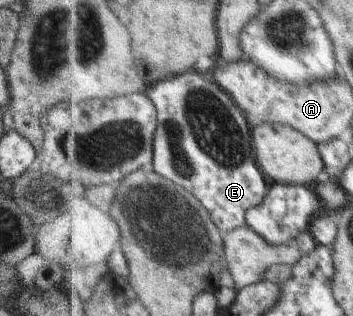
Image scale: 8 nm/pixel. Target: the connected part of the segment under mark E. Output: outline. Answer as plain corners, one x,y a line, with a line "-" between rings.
189,71
175,78
165,78
163,82
149,83
146,95
158,110
158,129
154,138
153,172
189,190
203,206
210,210
215,224
224,233
231,232
247,224
247,211
255,208
267,198
273,182
263,172
253,150
252,124
244,110
239,108
235,98
216,81
201,76
197,71

